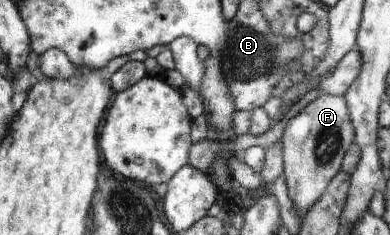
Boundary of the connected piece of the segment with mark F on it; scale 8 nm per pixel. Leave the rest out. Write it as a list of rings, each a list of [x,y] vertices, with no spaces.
[[[320,94],[289,119],[281,138],[283,173],[289,199],[299,217],[305,217],[323,197],[329,182],[342,170],[345,155],[353,143],[356,143],[356,132],[344,97]]]

